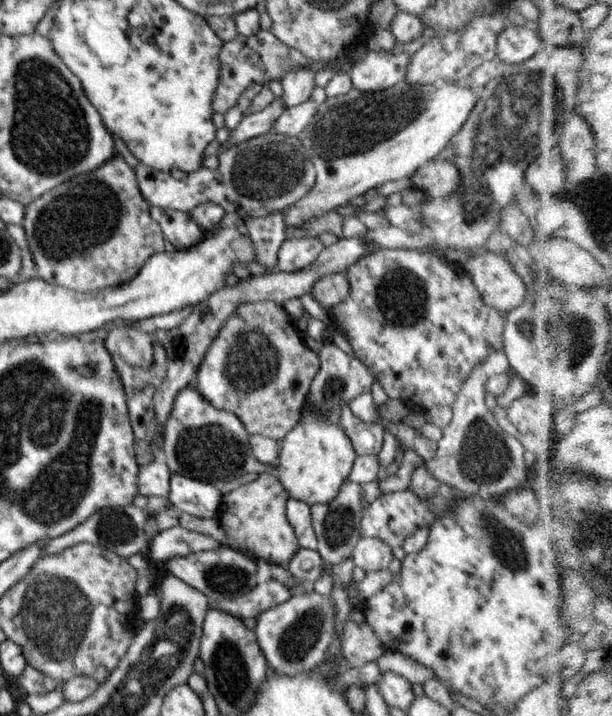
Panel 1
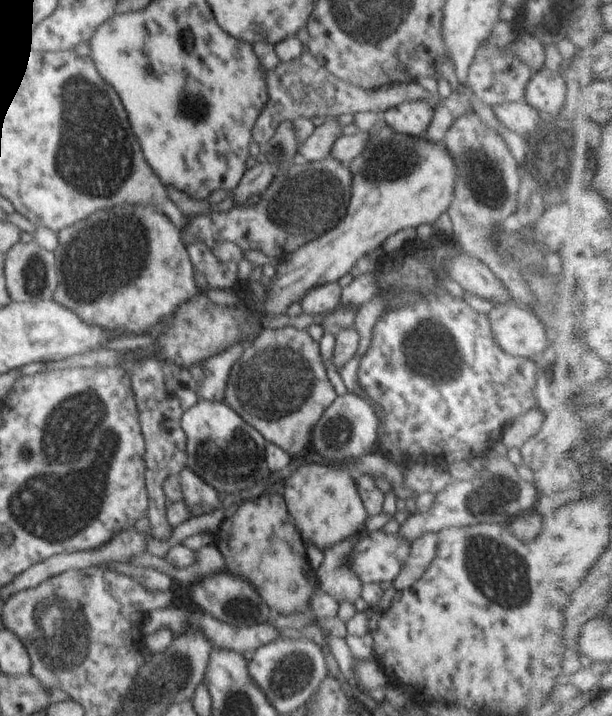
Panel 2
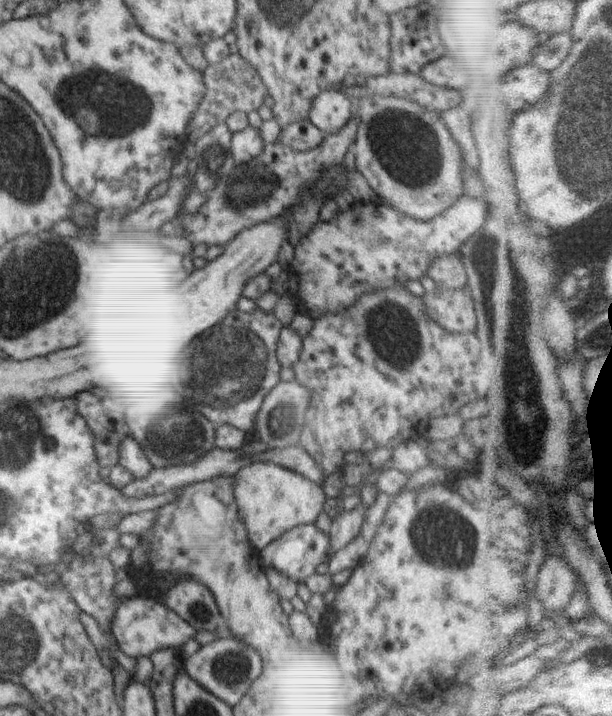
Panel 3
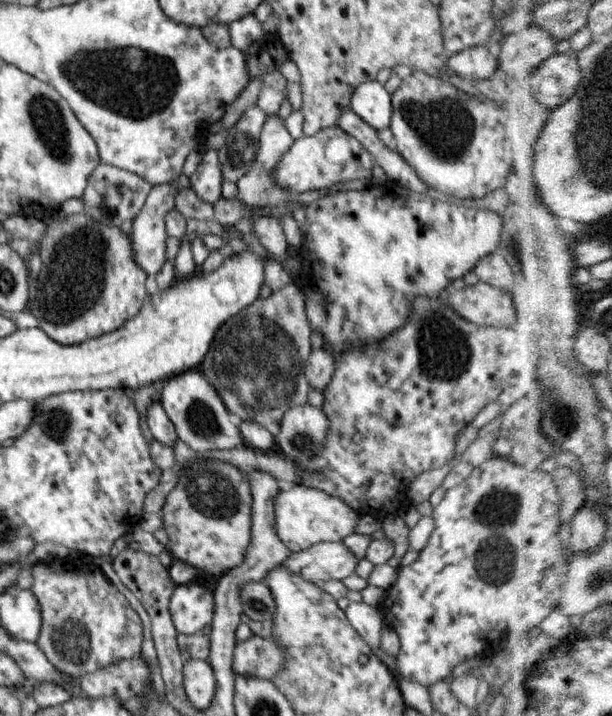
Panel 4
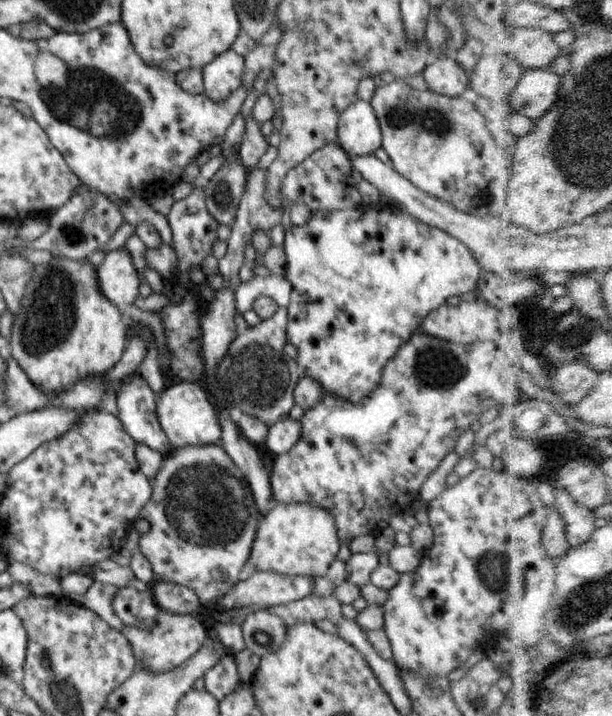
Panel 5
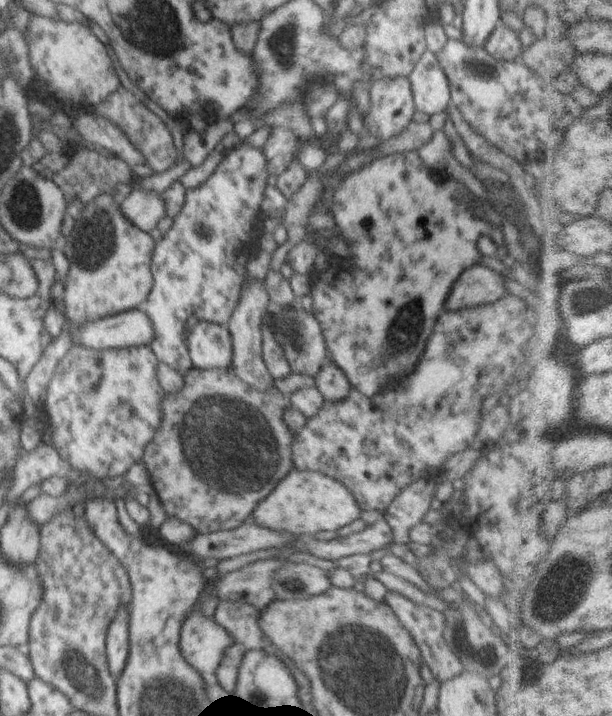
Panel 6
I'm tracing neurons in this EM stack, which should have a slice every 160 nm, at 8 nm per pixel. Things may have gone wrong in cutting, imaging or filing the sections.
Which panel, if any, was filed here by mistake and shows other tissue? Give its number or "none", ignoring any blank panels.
none

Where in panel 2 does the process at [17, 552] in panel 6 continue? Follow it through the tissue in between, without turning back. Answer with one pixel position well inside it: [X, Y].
[12, 656]

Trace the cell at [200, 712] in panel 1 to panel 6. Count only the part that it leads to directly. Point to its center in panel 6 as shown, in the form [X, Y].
[204, 644]

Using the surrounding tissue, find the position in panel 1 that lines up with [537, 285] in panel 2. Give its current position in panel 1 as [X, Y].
[512, 239]

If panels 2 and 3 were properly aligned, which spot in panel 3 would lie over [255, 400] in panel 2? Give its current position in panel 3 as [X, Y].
[193, 391]

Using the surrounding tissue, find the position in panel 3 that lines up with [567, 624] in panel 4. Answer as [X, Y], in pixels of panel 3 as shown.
[544, 646]

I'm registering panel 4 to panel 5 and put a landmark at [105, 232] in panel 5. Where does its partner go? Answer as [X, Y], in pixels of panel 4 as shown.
[130, 204]

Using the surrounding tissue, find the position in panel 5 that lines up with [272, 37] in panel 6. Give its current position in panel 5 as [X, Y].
[211, 93]

